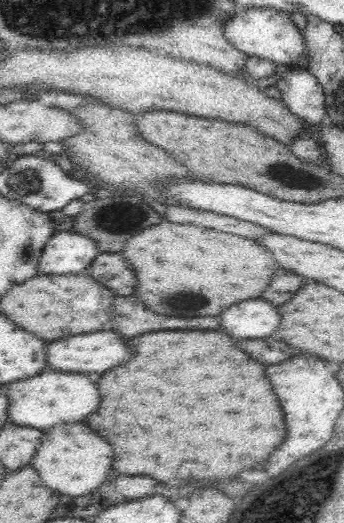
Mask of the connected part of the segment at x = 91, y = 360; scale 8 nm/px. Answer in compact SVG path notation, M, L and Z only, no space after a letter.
M91 332L81 336L69 336L61 340L53 340L47 350L46 366L57 372L83 372L83 374L103 374L109 368L125 362L131 358L131 352L121 342L121 338L115 332Z

